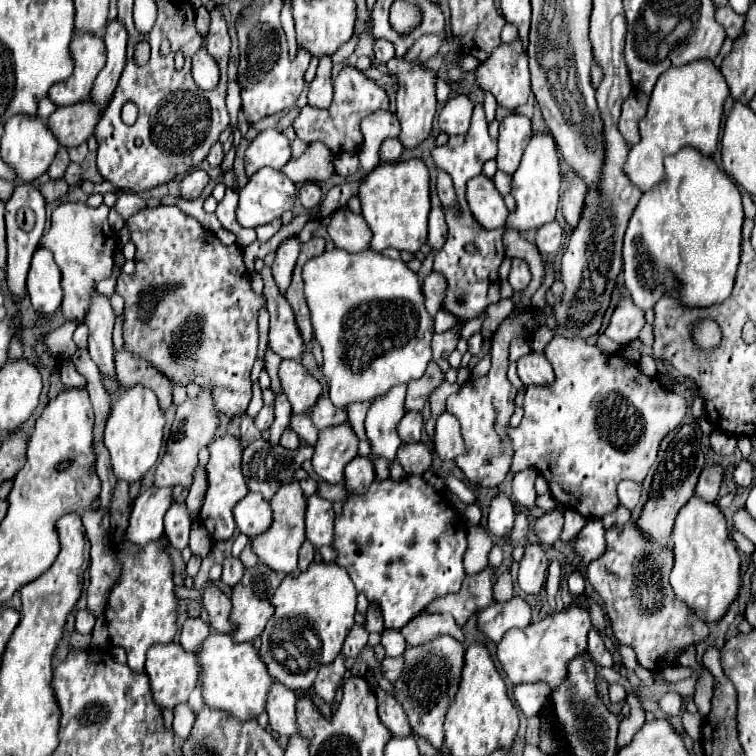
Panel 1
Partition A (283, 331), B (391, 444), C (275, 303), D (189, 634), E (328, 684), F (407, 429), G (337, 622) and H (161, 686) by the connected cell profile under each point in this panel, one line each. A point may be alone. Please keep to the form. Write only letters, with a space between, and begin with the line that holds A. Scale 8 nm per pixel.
A C
B
D
E
F
G
H

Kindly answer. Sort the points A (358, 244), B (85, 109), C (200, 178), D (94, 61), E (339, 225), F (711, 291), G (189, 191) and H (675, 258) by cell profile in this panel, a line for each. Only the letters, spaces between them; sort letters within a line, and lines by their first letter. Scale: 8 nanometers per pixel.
A E
B
C G
D
F H

